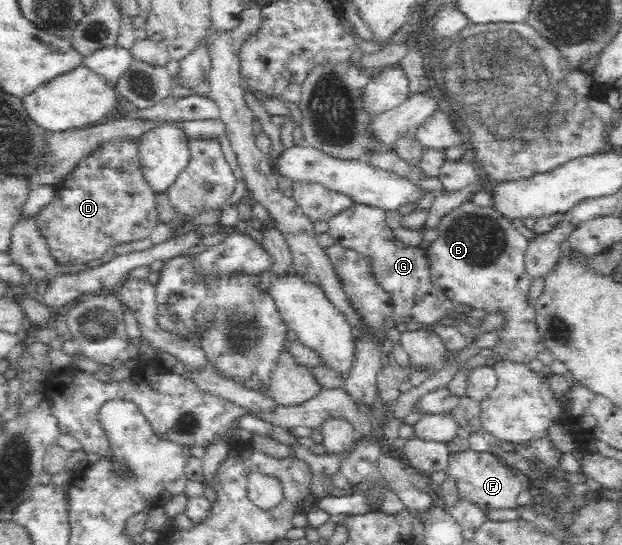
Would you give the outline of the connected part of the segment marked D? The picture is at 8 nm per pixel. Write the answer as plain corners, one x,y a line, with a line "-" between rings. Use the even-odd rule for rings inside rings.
117,136
93,148
54,186
53,200
41,211
41,216
34,224
55,264
81,268
90,260
103,259
104,254
112,246
149,238
160,221
156,209
156,192
147,182
144,169
134,136

